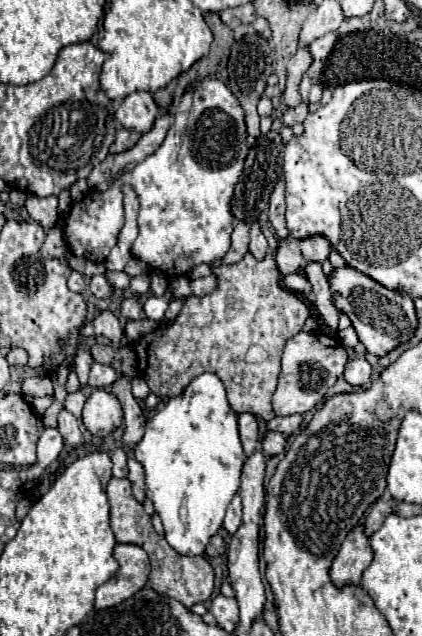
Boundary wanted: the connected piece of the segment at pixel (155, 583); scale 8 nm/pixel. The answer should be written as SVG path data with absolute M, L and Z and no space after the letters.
M112 478L108 482L108 500L110 500L110 526L114 530L114 536L118 542L124 542L124 544L136 544L140 546L142 550L146 550L150 562L152 562L152 572L150 572L150 578L148 578L148 588L152 588L154 592L158 594L166 594L178 602L182 602L184 606L192 606L192 604L200 604L200 602L208 602L210 596L212 596L212 590L214 590L214 570L208 562L206 556L220 556L226 548L224 540L220 540L220 536L213 536L204 554L200 556L182 556L178 552L174 552L174 548L168 546L166 538L156 534L152 524L150 524L150 516L144 512L142 504L134 498L132 494L132 488L130 488L130 482L128 480L118 480L118 478Z

